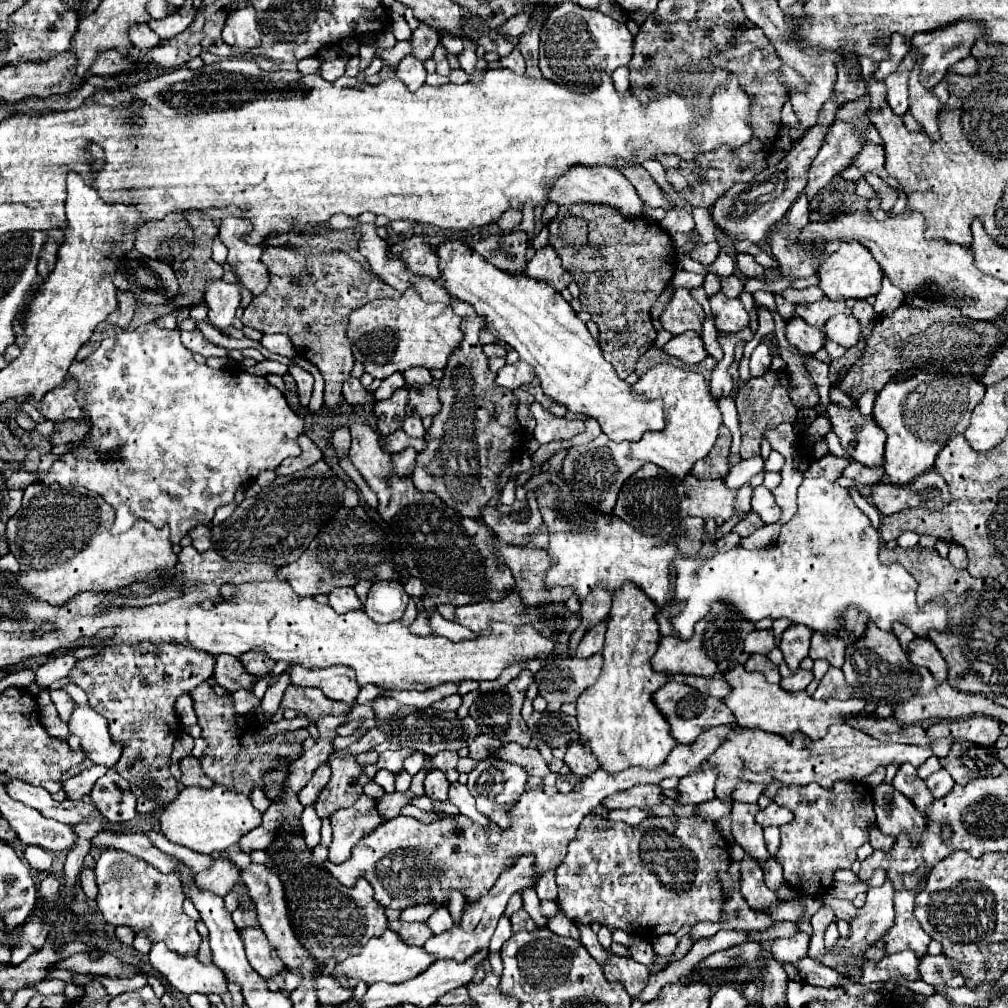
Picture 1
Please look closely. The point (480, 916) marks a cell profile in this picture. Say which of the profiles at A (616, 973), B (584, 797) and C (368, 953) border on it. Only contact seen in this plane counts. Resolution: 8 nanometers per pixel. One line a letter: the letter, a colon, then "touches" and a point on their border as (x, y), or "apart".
A: apart
B: touches (504, 871)
C: touches (428, 953)

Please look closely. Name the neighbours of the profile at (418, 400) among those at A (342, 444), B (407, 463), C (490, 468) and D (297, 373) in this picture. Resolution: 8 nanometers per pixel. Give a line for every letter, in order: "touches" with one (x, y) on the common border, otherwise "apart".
A: apart
B: apart
C: touches (440, 403)
D: apart

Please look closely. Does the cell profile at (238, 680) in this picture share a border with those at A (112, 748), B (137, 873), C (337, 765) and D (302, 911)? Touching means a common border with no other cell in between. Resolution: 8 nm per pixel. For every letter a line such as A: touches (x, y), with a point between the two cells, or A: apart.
A: apart
B: apart
C: apart
D: apart

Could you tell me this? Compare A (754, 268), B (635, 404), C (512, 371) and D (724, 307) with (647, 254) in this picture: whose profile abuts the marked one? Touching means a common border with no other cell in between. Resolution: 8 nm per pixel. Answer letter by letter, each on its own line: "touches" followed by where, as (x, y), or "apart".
A: apart
B: touches (608, 361)
C: apart
D: apart

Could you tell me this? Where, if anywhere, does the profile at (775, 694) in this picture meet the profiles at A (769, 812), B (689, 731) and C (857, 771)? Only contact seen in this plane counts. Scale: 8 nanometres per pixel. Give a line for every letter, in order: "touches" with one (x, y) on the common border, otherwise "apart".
A: apart
B: touches (730, 710)
C: touches (783, 736)

